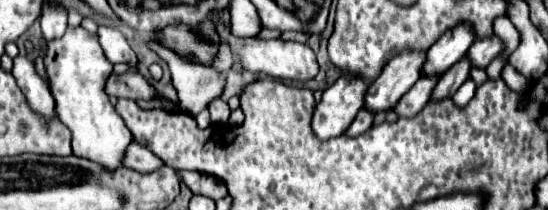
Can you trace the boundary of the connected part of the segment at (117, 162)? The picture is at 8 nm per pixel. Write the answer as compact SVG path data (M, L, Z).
M82 26L68 28L62 38L48 42L44 64L56 100L56 114L72 132L72 152L104 166L104 170L116 170L122 166L124 150L132 142L132 134L126 130L124 120L116 114L112 102L104 94L104 82L112 72L112 64L106 60L98 38L90 36Z

